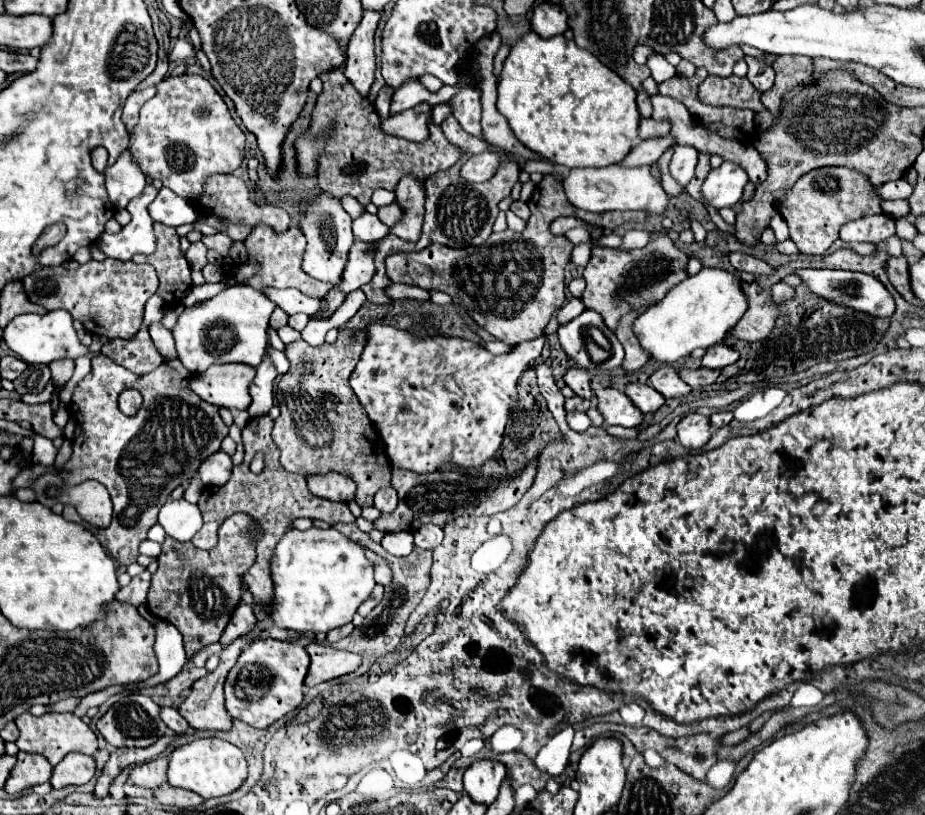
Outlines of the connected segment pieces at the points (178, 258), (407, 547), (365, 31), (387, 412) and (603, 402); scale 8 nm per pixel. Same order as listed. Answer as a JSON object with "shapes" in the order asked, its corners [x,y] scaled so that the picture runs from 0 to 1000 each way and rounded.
{"shapes":[[[[168,275],[168,290],[170,290],[168,309],[161,314],[148,312],[144,314],[144,321],[163,324],[170,331],[174,346],[170,361],[178,368],[181,375],[191,375],[200,358],[206,353],[206,329],[200,314],[194,309],[189,280]]],[[[418,653],[412,663],[416,677],[425,682],[440,682],[446,675],[446,655],[444,653]]],[[[395,15],[390,29],[382,39],[375,54],[375,79],[373,79],[373,96],[386,106],[386,113],[397,120],[399,108],[405,98],[405,64],[403,64],[403,44],[410,27],[408,15]]],[[[401,395],[397,400],[399,420],[379,459],[379,476],[399,508],[401,518],[412,530],[418,545],[418,560],[425,574],[462,582],[475,577],[479,569],[494,569],[501,574],[518,574],[524,564],[542,550],[542,535],[550,513],[550,498],[559,493],[559,466],[565,452],[585,437],[587,412],[561,422],[555,432],[533,437],[522,425],[498,415],[468,415],[451,417],[440,405]]],[[[648,476],[643,479],[643,486],[648,491],[648,506],[656,520],[684,525],[695,518],[693,503],[686,501],[686,496],[667,476]]]]}

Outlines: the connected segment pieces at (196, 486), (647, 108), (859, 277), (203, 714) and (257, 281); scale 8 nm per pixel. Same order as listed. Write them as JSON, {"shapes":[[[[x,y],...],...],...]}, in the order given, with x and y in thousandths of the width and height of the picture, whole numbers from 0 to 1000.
{"shapes":[[[[211,584],[211,587],[206,589],[206,594],[204,594],[204,599],[200,601],[200,611],[202,611],[204,616],[213,618],[213,613],[215,613],[215,609],[217,609],[217,601],[219,601],[219,594],[217,594],[217,589]]],[[[691,113],[689,115],[689,130],[691,130],[691,140],[695,142],[695,145],[704,145],[704,123],[702,123],[704,118],[702,115],[697,115],[697,113]]],[[[862,331],[859,336],[864,336],[868,341],[868,348],[872,348],[877,353],[877,358],[918,375],[922,380],[929,383],[937,383],[942,388],[963,388],[968,383],[968,368],[961,361],[961,356],[944,339],[939,336],[931,336],[931,334],[916,334],[916,331]]],[[[265,780],[265,783],[258,783],[254,785],[252,790],[243,793],[239,798],[239,810],[237,810],[237,817],[232,825],[224,827],[222,832],[213,834],[206,844],[206,852],[202,854],[202,859],[194,866],[194,876],[204,886],[206,893],[211,896],[248,896],[250,893],[250,879],[243,869],[243,854],[241,854],[241,839],[243,839],[243,832],[245,832],[245,825],[252,820],[254,810],[258,807],[261,798],[265,795],[265,788],[271,785],[271,780]]],[[[278,277],[265,292],[265,304],[267,304],[269,319],[276,319],[280,324],[278,336],[271,339],[265,346],[271,353],[278,353],[278,356],[286,356],[286,353],[321,353],[330,363],[338,363],[338,366],[349,366],[358,353],[358,348],[338,344],[336,339],[332,339],[325,331],[325,314],[330,309],[330,290],[321,277],[315,277],[308,287],[302,287],[302,290],[295,282],[282,285],[282,277]]]]}

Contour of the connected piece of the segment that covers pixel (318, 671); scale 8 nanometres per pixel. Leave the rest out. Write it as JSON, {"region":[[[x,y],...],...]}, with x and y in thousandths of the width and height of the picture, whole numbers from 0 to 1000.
{"region":[[[336,788],[330,793],[334,805],[336,805],[336,817],[330,832],[332,842],[343,842],[347,837],[373,829],[384,825],[390,817],[390,805],[384,800],[373,800],[373,798],[364,798],[351,790],[343,790]]]}

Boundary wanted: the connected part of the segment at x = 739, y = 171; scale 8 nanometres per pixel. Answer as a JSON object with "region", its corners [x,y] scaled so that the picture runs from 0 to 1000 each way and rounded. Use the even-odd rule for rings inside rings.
{"region":[[[782,199],[775,209],[766,211],[760,226],[760,238],[766,250],[779,258],[784,253],[795,253],[801,245],[808,223],[810,216],[799,201]]]}

